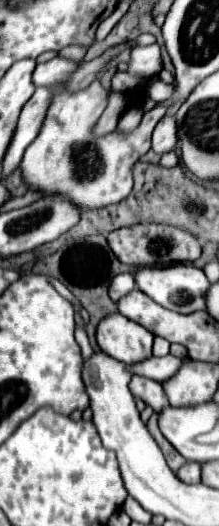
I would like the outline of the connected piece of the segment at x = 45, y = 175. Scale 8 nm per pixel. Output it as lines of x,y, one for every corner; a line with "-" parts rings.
52,58
50,62
38,64
34,70
36,86
50,86
54,90
52,106
48,108
42,132
38,138
26,148
22,158
22,180
30,190
38,190
42,194
62,194
68,202
74,202
80,210
92,210
116,204
124,200
132,190
132,166
150,150
150,136
158,120
166,114
166,106
158,104
148,110
140,124
132,132
114,130
104,138
94,138
92,128
102,116
106,108
108,92
102,88
98,80
80,92
66,92
62,82
70,78
78,64
66,58

